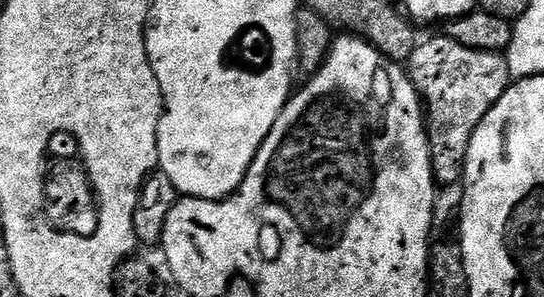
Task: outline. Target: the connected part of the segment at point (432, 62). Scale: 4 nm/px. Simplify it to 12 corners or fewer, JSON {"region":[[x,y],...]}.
{"region":[[445,36],[408,63],[428,165],[461,183],[468,144],[512,84],[497,50]]}

